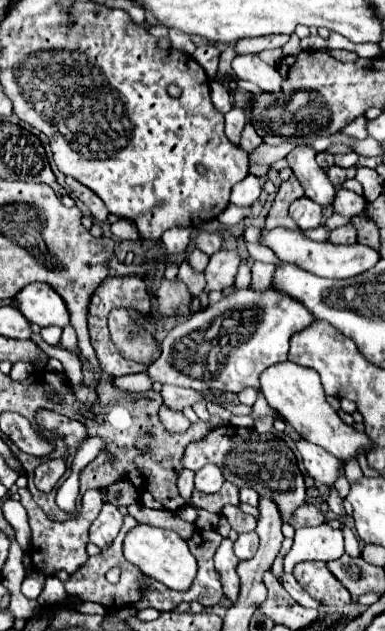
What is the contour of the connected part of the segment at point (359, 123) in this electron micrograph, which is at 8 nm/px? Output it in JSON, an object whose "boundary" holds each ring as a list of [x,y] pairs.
{"boundary":[[[361,115],[361,117],[358,117],[353,122],[345,126],[341,131],[339,131],[340,134],[355,133],[355,132],[366,132],[366,134],[368,134],[367,118],[365,117],[365,115]]]}

